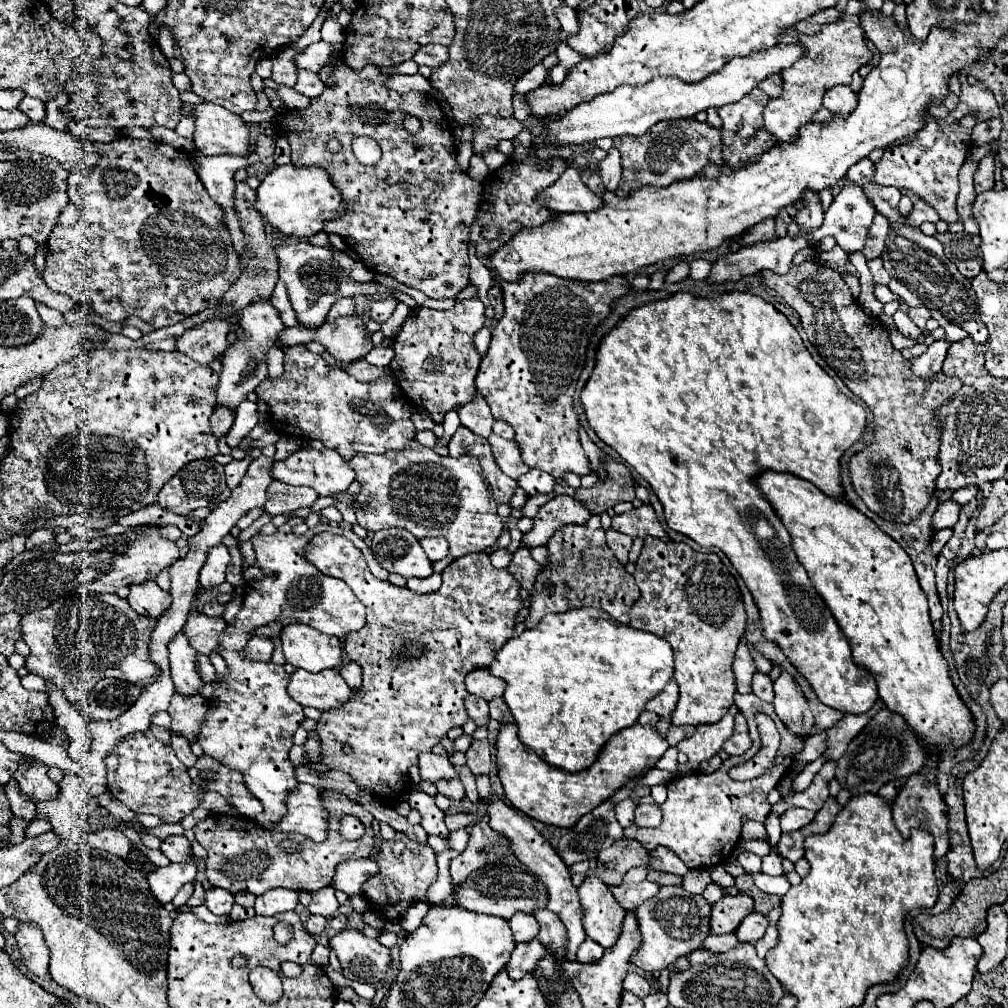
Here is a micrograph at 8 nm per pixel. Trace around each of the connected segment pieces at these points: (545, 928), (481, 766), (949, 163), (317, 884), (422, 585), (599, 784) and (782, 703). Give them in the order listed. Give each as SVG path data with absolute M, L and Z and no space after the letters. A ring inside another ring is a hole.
M536 909L534 917L540 925L540 933L538 939L546 945L546 947L556 947L560 959L564 957L564 925L560 923L558 915L548 911L548 909Z
M474 739L470 749L466 751L466 765L474 775L490 773L490 743L488 739Z
M964 83L958 105L954 111L950 111L944 119L936 119L934 115L926 113L926 125L914 135L914 139L900 147L888 147L884 149L884 155L880 163L876 163L874 179L880 185L892 185L898 189L910 189L914 191L922 201L926 201L930 207L934 207L942 221L956 223L956 197L958 197L958 169L966 161L968 147L970 147L970 135L976 123L988 121L992 117L1000 117L998 103L992 95L992 91L982 83Z
M324 789L320 791L322 803L328 811L328 837L322 843L314 843L310 839L304 839L302 835L286 835L286 833L276 833L274 829L264 829L254 819L242 817L242 815L210 815L196 823L194 833L196 841L208 851L206 857L206 877L214 887L222 887L230 893L238 891L248 891L252 895L262 895L268 889L274 887L284 887L292 891L318 891L322 887L328 887L332 883L332 877L336 873L336 865L348 859L370 859L374 853L374 833L372 833L372 821L374 817L370 815L364 805L352 801L348 795ZM352 813L356 815L364 827L366 833L358 841L346 841L338 835L338 821L340 815ZM292 839L300 845L298 851L286 853L280 843Z
M432 573L430 577L426 579L418 579L418 577L412 577L408 579L406 587L416 591L416 593L432 593L432 591L438 591L442 585L442 579L440 579L440 573Z
M504 723L496 741L496 763L504 795L518 811L548 825L574 827L582 815L596 809L626 781L630 781L634 775L644 775L650 767L654 767L668 747L668 741L660 737L656 729L634 723L632 727L612 735L600 751L600 757L588 769L580 773L566 773L548 765L534 751L530 751L518 739L518 727L514 723Z
M782 669L780 677L774 681L774 709L776 715L788 725L788 729L800 733L800 735L810 735L810 729L814 725L814 715L810 713L810 705L800 691L800 685L796 679Z

